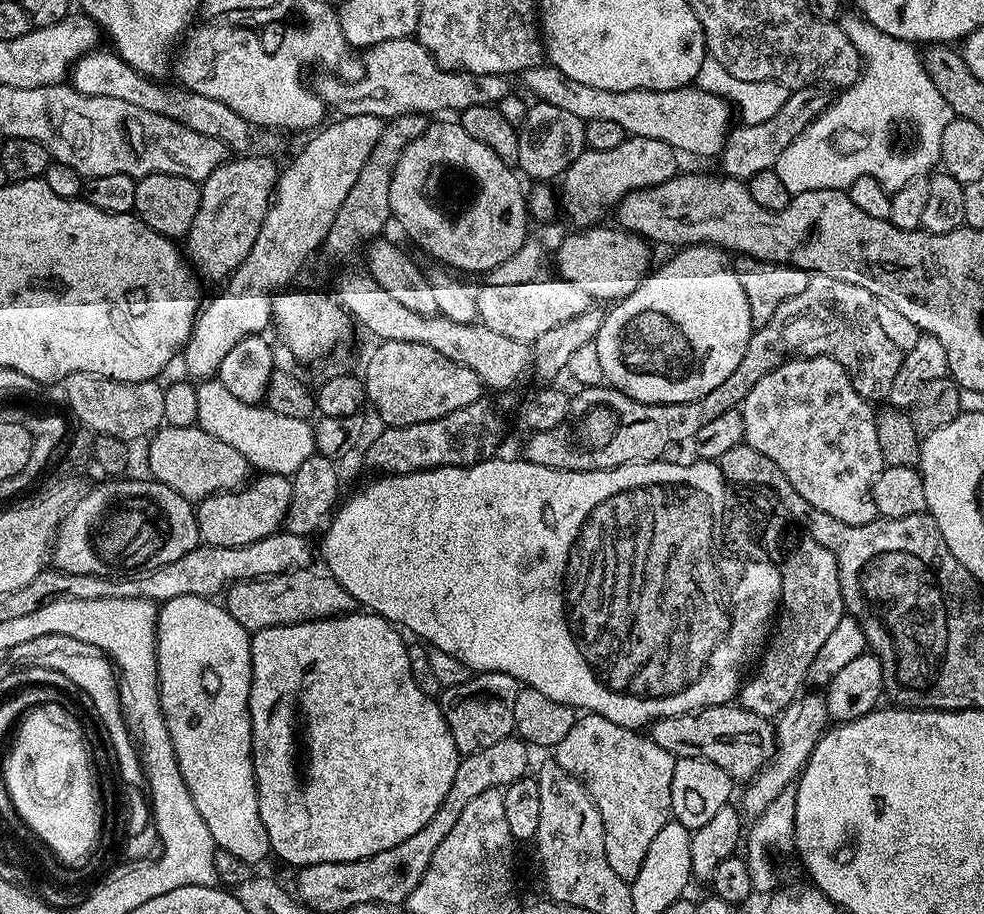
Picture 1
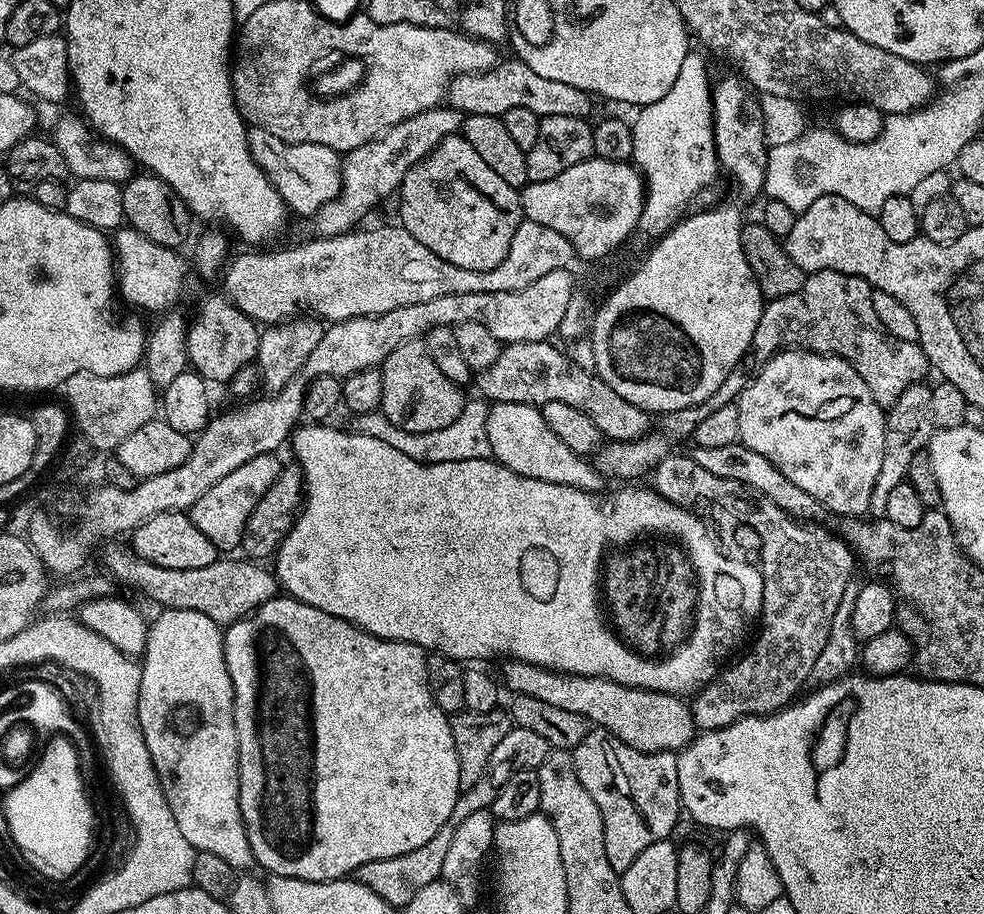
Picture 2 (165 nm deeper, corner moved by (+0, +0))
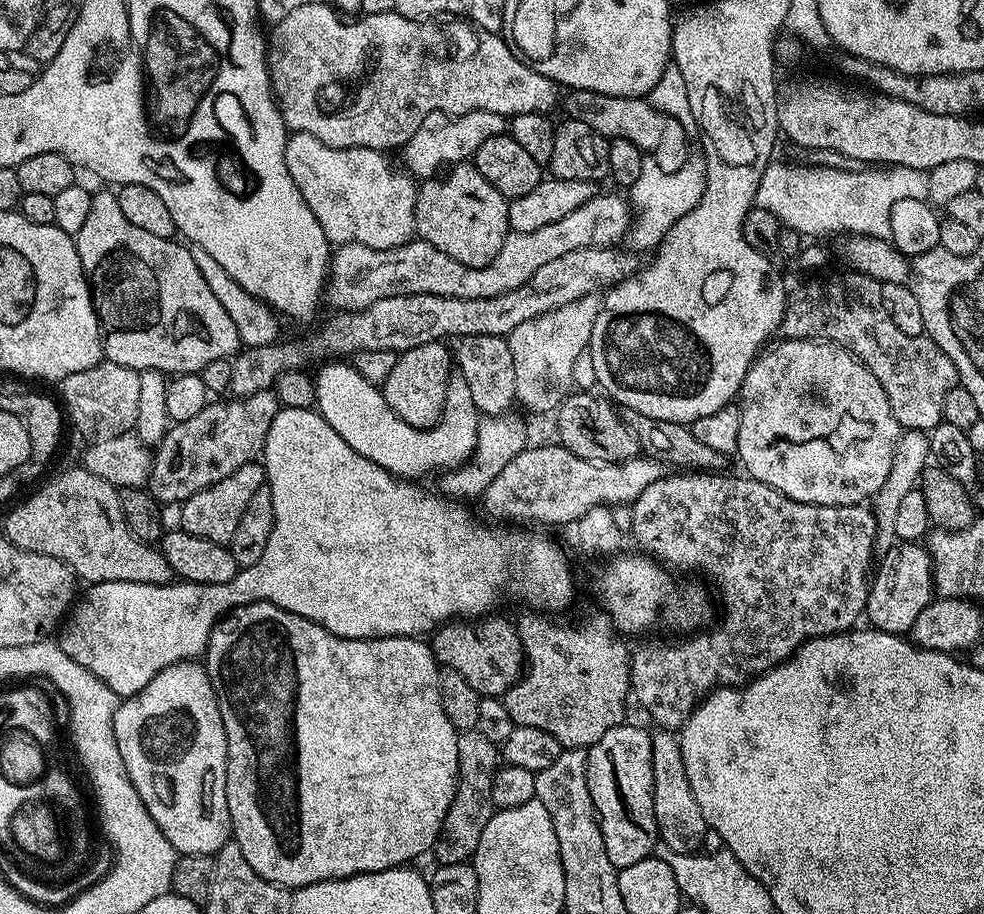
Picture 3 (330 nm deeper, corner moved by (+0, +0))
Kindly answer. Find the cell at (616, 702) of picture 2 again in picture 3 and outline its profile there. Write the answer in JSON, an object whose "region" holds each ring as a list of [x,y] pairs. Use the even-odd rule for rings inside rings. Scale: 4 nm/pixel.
{"region":[[[497,614],[483,618],[457,618],[431,633],[430,647],[437,664],[462,674],[481,697],[503,697],[524,674],[526,657],[517,625]]]}

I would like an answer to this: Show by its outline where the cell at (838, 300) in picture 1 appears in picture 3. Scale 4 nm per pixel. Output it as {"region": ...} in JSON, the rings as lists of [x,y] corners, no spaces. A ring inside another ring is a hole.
{"region":[[[844,271],[848,272],[832,276],[829,280],[808,280],[801,288],[793,287],[788,294],[788,303],[784,306],[779,335],[785,340],[822,340],[844,348],[857,360],[861,360],[870,374],[874,374],[874,378],[878,378],[882,390],[886,390],[886,398],[901,429],[927,433],[938,427],[942,422],[942,402],[946,402],[946,394],[950,394],[950,390],[958,384],[954,362],[950,362],[950,358],[946,358],[946,354],[938,350],[938,346],[926,334],[902,334],[902,330],[894,326],[894,318],[890,318],[882,302],[879,280],[865,276],[863,272]]]}

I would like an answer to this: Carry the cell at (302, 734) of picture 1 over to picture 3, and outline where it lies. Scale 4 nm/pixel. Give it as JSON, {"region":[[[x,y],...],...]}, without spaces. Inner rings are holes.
{"region":[[[247,604],[228,613],[212,629],[208,636],[206,667],[214,686],[228,743],[226,802],[232,823],[231,839],[259,876],[283,888],[295,890],[319,884],[322,880],[345,880],[348,876],[408,866],[413,863],[415,856],[433,851],[440,838],[446,810],[450,810],[450,802],[456,793],[458,729],[452,725],[450,718],[446,718],[446,710],[442,710],[442,668],[423,639],[415,636],[378,636],[351,640],[330,634],[330,630],[318,626],[313,620],[273,604]]]}

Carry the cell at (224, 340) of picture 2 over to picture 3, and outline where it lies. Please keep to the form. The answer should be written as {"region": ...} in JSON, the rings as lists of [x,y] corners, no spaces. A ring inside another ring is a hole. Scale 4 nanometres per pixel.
{"region":[[[97,191],[93,195],[90,202],[90,214],[86,218],[86,223],[74,237],[78,258],[82,262],[84,275],[88,277],[88,283],[92,290],[92,305],[96,307],[97,313],[106,321],[106,335],[103,337],[105,357],[113,364],[135,368],[139,373],[146,370],[158,370],[165,374],[199,374],[206,366],[210,366],[210,362],[235,357],[242,348],[238,326],[234,326],[234,321],[230,319],[230,314],[226,314],[222,302],[218,302],[218,298],[214,298],[214,290],[210,290],[210,286],[206,286],[206,278],[202,278],[202,270],[198,270],[198,262],[194,262],[191,247],[185,246],[179,239],[157,238],[155,234],[149,234],[147,230],[133,226],[126,219],[126,214],[122,214],[122,210],[118,210],[115,191],[108,191],[100,193]]]}

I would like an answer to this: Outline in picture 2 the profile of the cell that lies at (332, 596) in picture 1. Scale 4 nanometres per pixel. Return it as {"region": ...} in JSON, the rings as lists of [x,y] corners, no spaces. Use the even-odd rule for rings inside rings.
{"region":[[[108,542],[103,545],[107,575],[113,581],[133,584],[148,600],[160,604],[161,609],[198,610],[216,624],[227,626],[250,615],[268,600],[276,599],[278,581],[275,571],[260,562],[248,558],[218,558],[210,566],[198,566],[198,570],[170,570],[166,566],[154,566],[136,555],[127,543]]]}

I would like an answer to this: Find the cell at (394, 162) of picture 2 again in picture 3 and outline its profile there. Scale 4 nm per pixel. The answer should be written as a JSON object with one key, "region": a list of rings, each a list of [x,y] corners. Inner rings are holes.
{"region":[[[474,110],[461,116],[431,112],[422,122],[422,126],[418,126],[416,133],[402,146],[403,167],[416,178],[439,177],[445,170],[471,161],[482,142],[495,135],[507,133],[509,128],[510,124],[506,117],[494,114],[490,110]]]}

